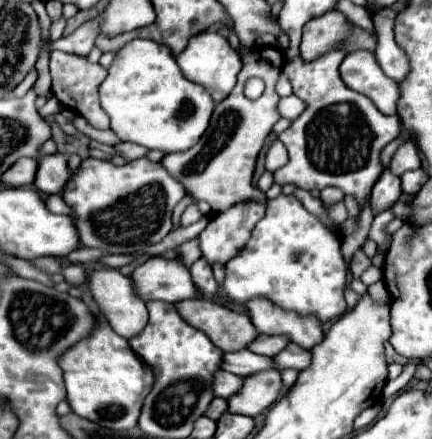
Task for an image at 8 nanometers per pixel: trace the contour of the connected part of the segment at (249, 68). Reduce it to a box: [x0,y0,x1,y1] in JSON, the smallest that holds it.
[161,46,283,212]

